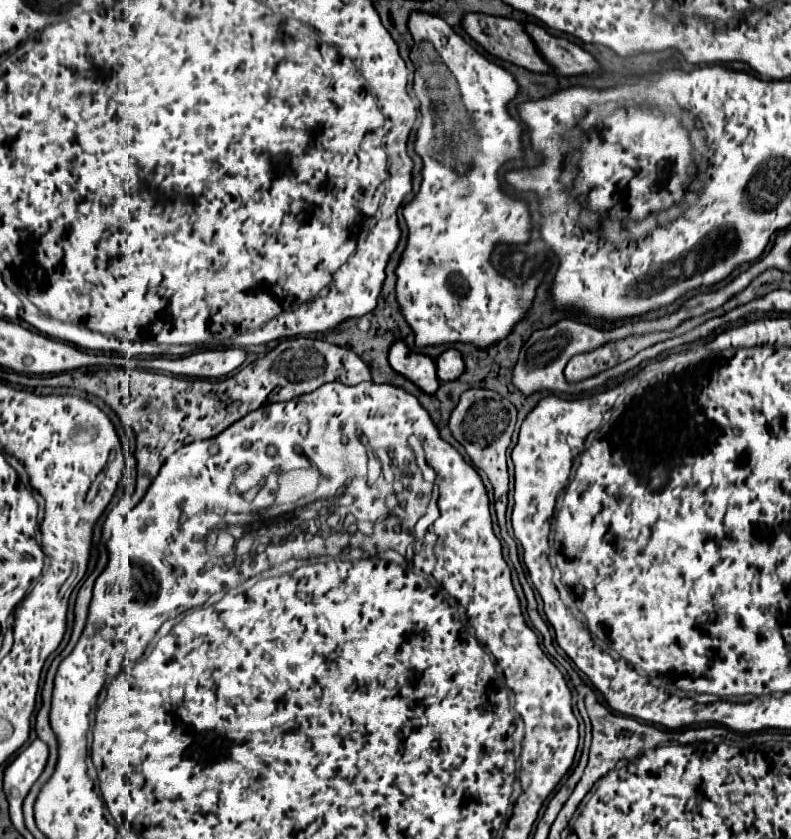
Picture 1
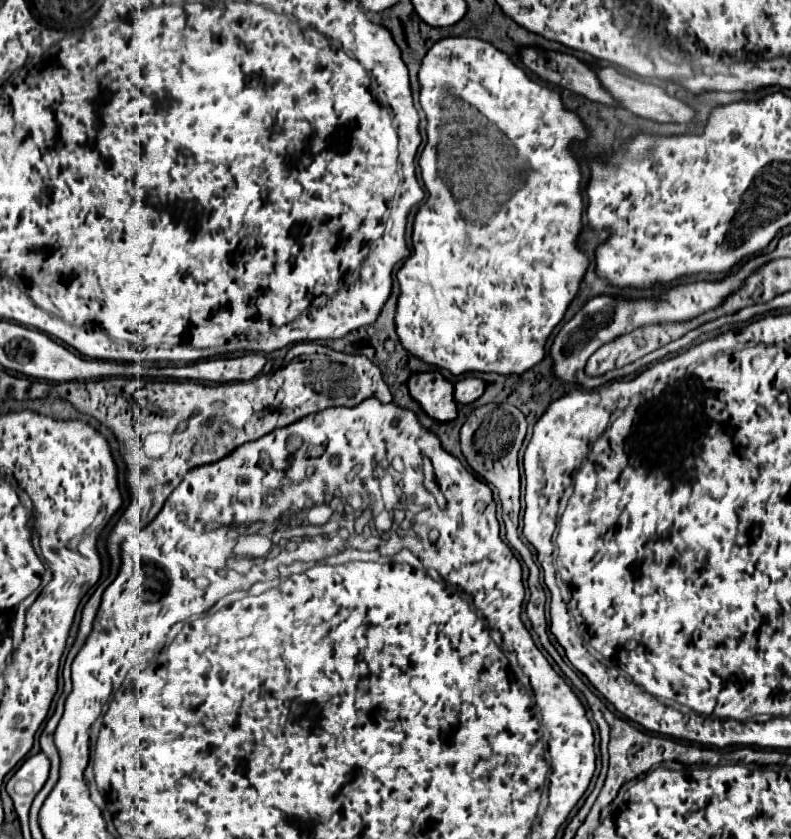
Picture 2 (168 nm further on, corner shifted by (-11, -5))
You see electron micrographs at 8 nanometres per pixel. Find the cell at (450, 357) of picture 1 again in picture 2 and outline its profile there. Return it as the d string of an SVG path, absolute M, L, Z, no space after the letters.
M467 376L455 382L455 400L459 404L471 404L473 400L477 400L485 390L485 382L475 378L475 376Z

